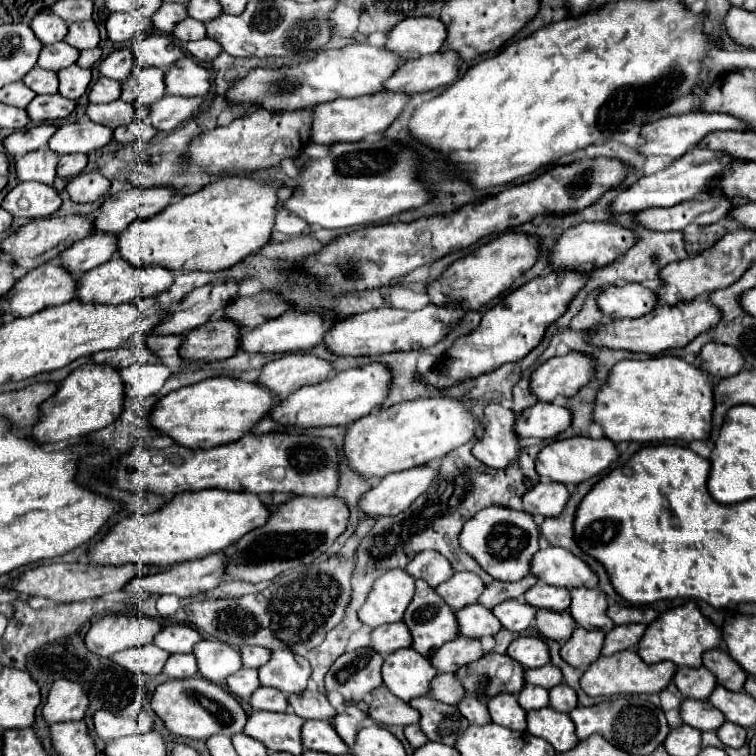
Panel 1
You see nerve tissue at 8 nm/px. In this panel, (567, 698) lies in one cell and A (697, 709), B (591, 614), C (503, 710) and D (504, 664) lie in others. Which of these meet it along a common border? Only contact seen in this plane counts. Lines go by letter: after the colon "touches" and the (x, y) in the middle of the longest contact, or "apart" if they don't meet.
A: apart
B: apart
C: apart
D: apart

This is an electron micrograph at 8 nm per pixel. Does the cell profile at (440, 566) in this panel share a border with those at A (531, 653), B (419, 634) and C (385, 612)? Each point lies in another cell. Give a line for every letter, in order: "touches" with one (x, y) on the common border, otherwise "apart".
A: apart
B: touches (425, 582)
C: touches (409, 574)

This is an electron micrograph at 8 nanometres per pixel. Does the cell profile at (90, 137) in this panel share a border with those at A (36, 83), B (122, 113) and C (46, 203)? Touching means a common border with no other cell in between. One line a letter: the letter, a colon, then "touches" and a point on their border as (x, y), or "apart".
A: apart
B: touches (99, 123)
C: apart

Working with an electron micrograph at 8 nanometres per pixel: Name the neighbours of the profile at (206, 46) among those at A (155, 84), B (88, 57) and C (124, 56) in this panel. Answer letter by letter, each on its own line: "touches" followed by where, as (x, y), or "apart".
A: apart
B: apart
C: apart

